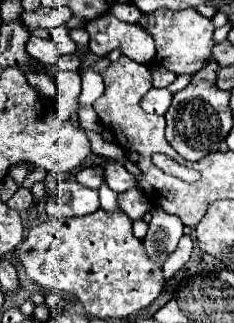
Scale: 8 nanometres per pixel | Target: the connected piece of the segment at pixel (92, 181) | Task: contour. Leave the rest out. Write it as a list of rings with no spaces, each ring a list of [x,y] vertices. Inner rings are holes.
[[[99,165],[99,167],[87,167],[87,169],[81,169],[77,173],[77,181],[85,187],[91,187],[91,189],[99,189],[105,181],[105,169]]]

